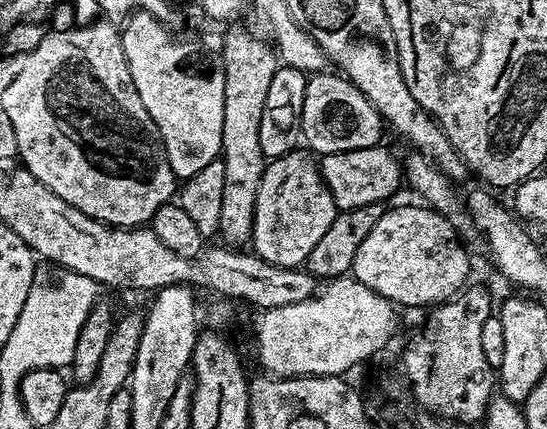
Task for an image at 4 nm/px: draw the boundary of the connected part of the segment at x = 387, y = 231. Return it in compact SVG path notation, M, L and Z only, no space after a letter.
M422 204L419 205L399 205L396 209L388 208L384 211L381 219L377 219L373 231L369 231L369 235L365 235L364 241L361 242L361 247L357 247L357 255L351 264L350 276L399 307L441 305L444 301L451 300L468 284L467 276L471 273L471 261L467 258L458 235L455 234L458 233L456 226L452 225L442 213L437 213Z

